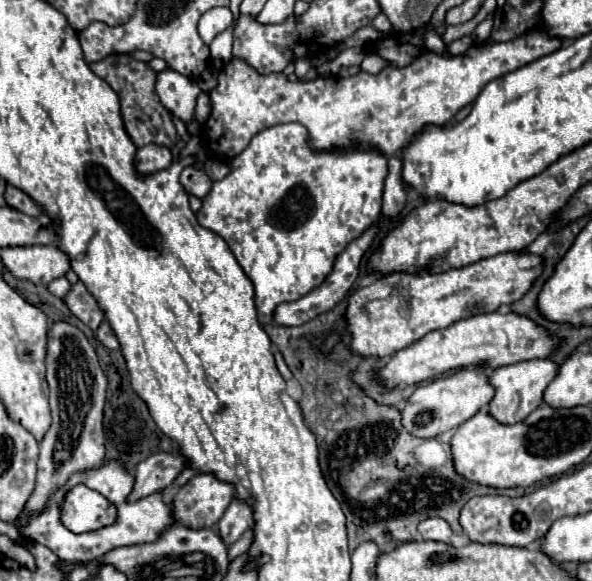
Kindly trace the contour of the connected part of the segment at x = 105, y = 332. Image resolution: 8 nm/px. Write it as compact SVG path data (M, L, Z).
M107 321L101 323L101 327L99 327L99 331L97 331L97 339L99 339L107 349L119 349L119 341L117 341L117 337L115 337L115 333L113 333L113 329L111 329L111 325L109 325Z

